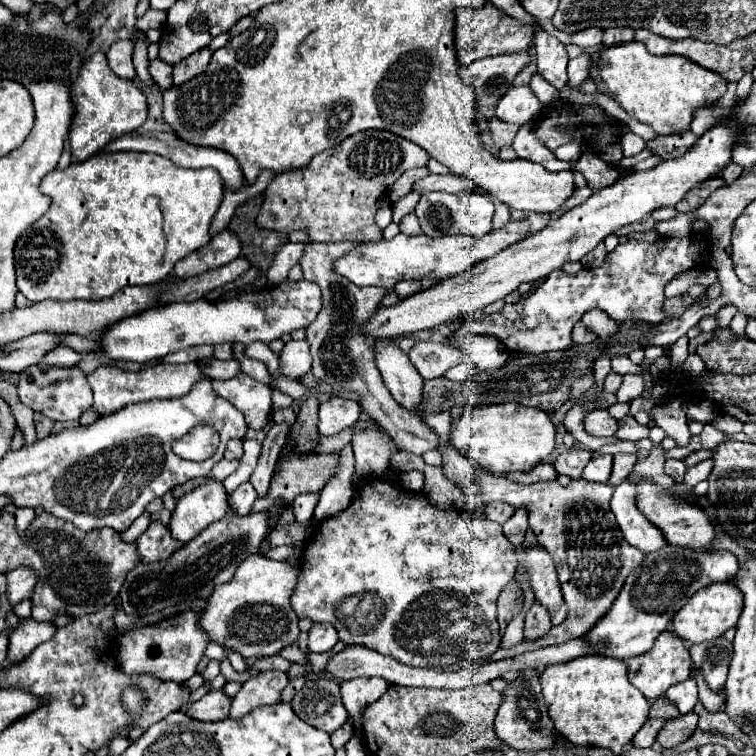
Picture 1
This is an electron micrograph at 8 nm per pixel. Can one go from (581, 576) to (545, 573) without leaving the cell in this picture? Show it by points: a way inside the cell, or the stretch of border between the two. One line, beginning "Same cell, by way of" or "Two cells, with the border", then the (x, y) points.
Two cells, with the border (538, 544), (549, 552), (549, 555), (551, 555), (555, 562), (562, 596), (567, 606), (565, 620), (560, 625), (554, 626)

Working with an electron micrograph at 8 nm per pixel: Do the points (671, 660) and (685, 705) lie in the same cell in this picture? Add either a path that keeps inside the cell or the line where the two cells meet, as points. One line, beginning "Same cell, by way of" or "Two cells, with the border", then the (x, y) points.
Two cells, with the border (664, 696), (669, 687), (672, 687), (673, 685), (680, 683), (681, 681), (686, 681), (687, 679), (690, 679), (692, 676)

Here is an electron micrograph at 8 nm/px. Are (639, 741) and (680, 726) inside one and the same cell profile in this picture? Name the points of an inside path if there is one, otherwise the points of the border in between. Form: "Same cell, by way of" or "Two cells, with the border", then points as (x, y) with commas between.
Two cells, with the border (657, 740), (657, 735), (659, 734), (659, 731), (665, 726), (666, 720)

